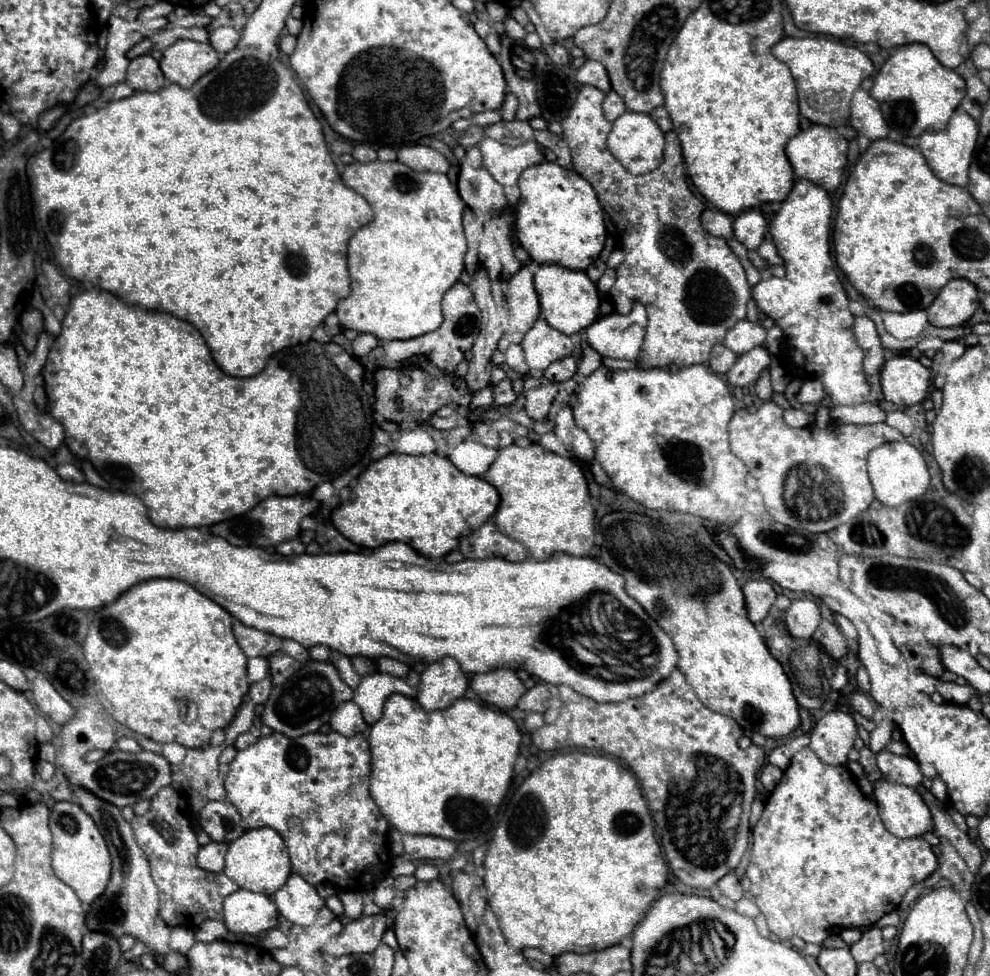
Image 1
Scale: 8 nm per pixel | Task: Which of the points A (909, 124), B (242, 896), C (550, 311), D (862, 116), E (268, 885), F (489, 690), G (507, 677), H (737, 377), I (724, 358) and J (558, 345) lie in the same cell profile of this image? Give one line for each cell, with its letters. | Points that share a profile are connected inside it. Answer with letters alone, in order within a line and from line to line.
A
B
C
D
E
F G
H
I
J

